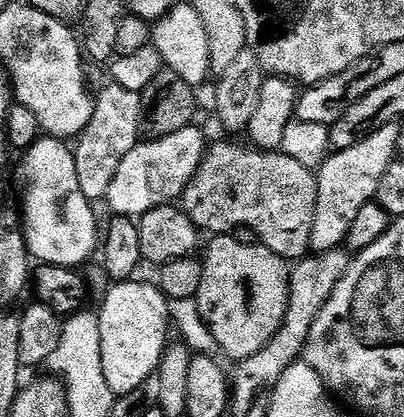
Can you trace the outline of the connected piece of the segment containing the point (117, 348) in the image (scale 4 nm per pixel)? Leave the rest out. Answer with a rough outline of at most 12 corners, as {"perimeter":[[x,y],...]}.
{"perimeter":[[114,282],[99,309],[117,397],[156,376],[171,331],[160,286]]}

